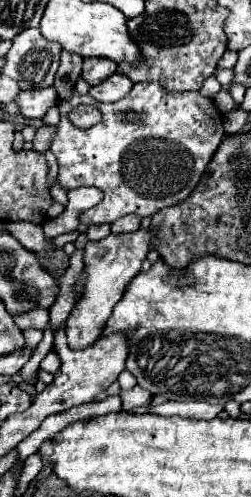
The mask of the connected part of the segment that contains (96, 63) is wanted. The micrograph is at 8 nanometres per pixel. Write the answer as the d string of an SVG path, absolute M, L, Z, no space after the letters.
M85 58L81 78L85 78L91 86L95 86L115 72L117 72L117 62L111 62L109 58Z

